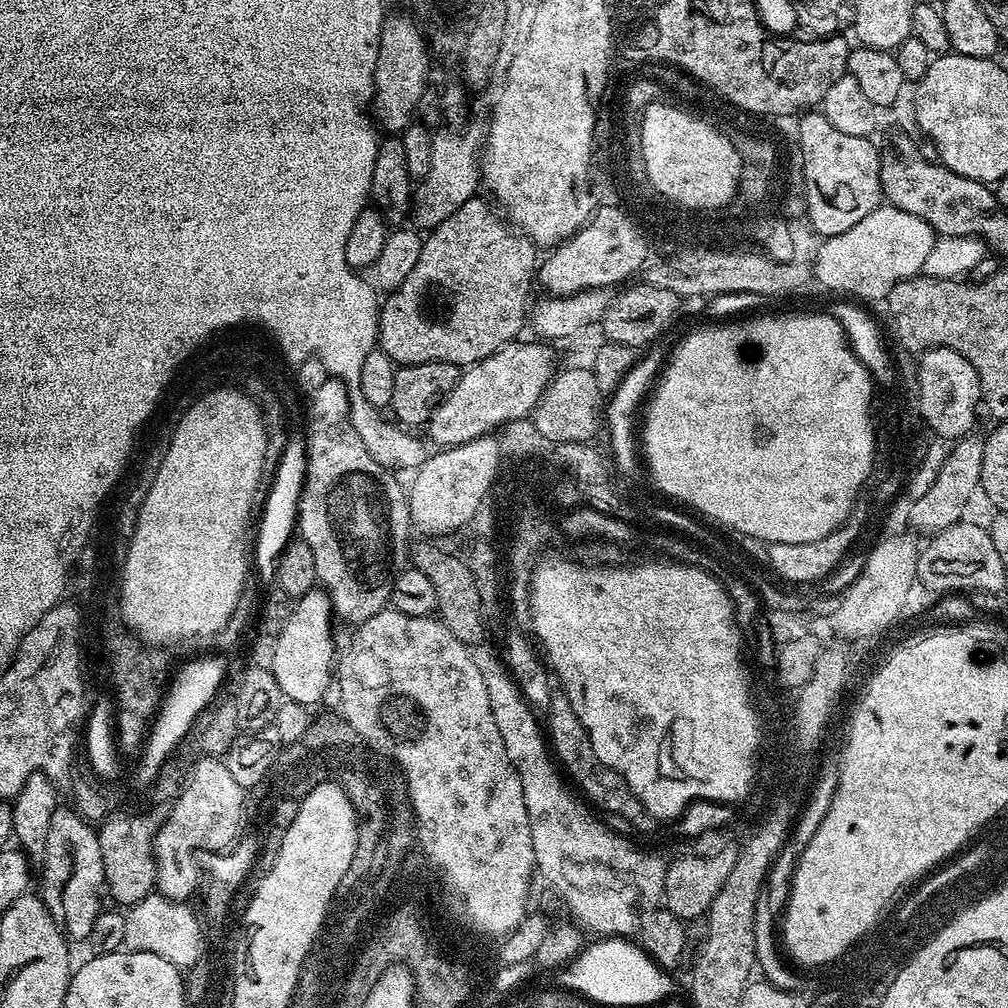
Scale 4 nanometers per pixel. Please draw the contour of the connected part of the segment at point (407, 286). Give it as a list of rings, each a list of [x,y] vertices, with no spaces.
[[[477,194],[470,197],[464,205],[455,210],[454,214],[450,214],[437,228],[433,228],[423,237],[421,253],[418,254],[418,260],[414,264],[414,268],[400,286],[387,293],[388,301],[385,299],[381,303],[378,348],[379,351],[386,353],[397,366],[425,364],[426,362],[446,362],[457,366],[481,364],[483,360],[490,358],[500,348],[505,348],[507,344],[513,343],[519,337],[516,335],[520,332],[520,308],[526,307],[525,309],[527,309],[529,307],[528,295],[531,294],[532,284],[534,288],[534,281],[538,276],[538,256],[536,260],[538,249],[523,232],[513,227],[487,199],[484,201],[482,196]]]

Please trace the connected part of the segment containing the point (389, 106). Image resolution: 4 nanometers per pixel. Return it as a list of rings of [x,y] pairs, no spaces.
[[[389,15],[378,42],[378,62],[374,66],[374,91],[371,111],[374,120],[385,133],[399,134],[414,123],[418,116],[420,99],[429,87],[429,41],[421,25],[411,15]]]

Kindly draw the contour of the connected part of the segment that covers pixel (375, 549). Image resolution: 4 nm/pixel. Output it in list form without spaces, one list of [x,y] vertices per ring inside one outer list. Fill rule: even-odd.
[[[329,378],[318,387],[316,392],[311,393],[308,404],[308,434],[306,433],[308,461],[306,462],[304,488],[301,490],[298,517],[298,536],[310,546],[311,553],[314,554],[314,563],[317,567],[317,578],[322,585],[323,591],[327,592],[332,600],[332,610],[337,621],[345,620],[351,626],[358,626],[362,622],[369,620],[374,614],[378,614],[382,609],[389,607],[392,598],[392,587],[398,578],[398,574],[404,571],[409,563],[410,539],[408,535],[413,535],[414,525],[410,506],[408,505],[408,494],[405,485],[400,485],[395,480],[393,473],[387,468],[378,466],[374,458],[370,458],[370,450],[366,450],[362,438],[358,438],[358,430],[350,420],[350,402],[348,401],[348,387],[342,381]]]

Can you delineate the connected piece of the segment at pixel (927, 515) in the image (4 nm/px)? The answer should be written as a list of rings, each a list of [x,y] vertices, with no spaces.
[[[969,434],[951,445],[946,462],[934,478],[934,486],[922,494],[922,498],[911,501],[907,506],[908,520],[920,532],[935,534],[965,519],[964,511],[972,500],[972,495],[980,488],[980,467],[984,453],[983,439],[976,434]]]

